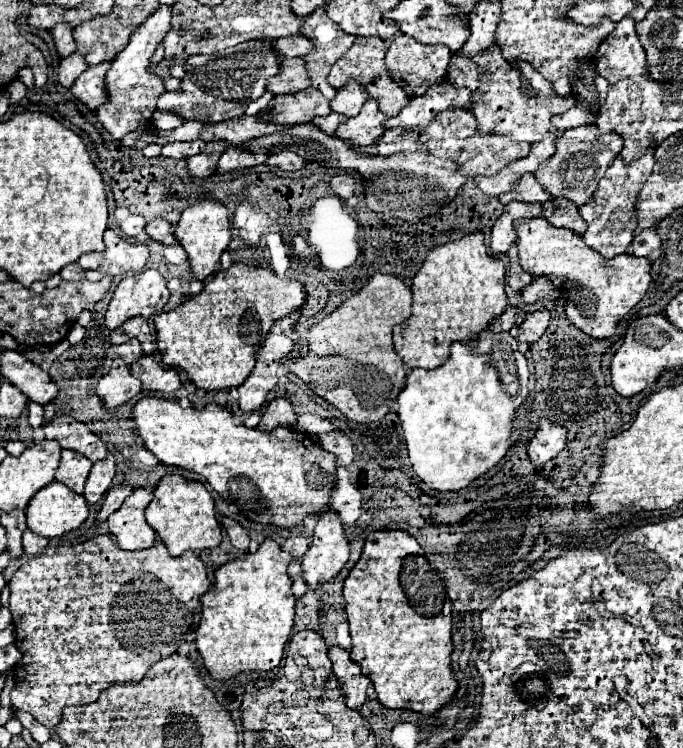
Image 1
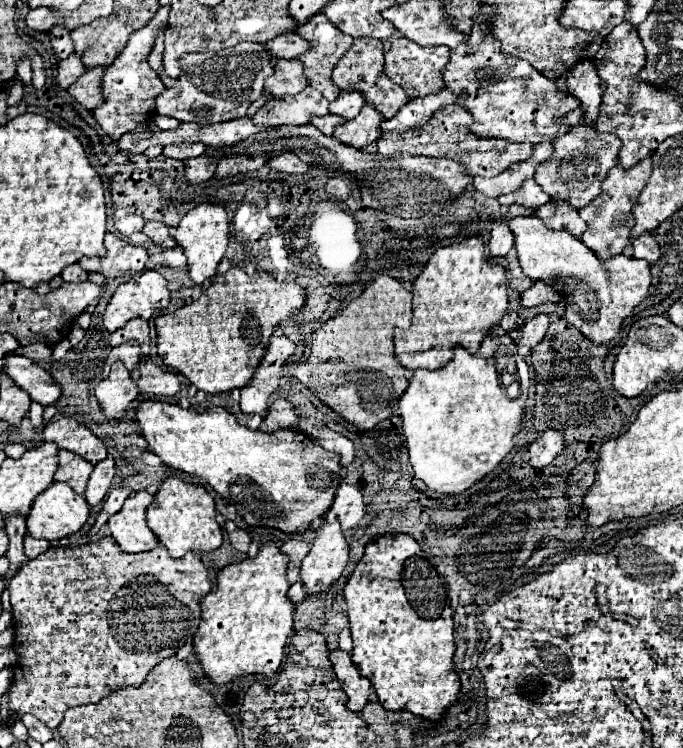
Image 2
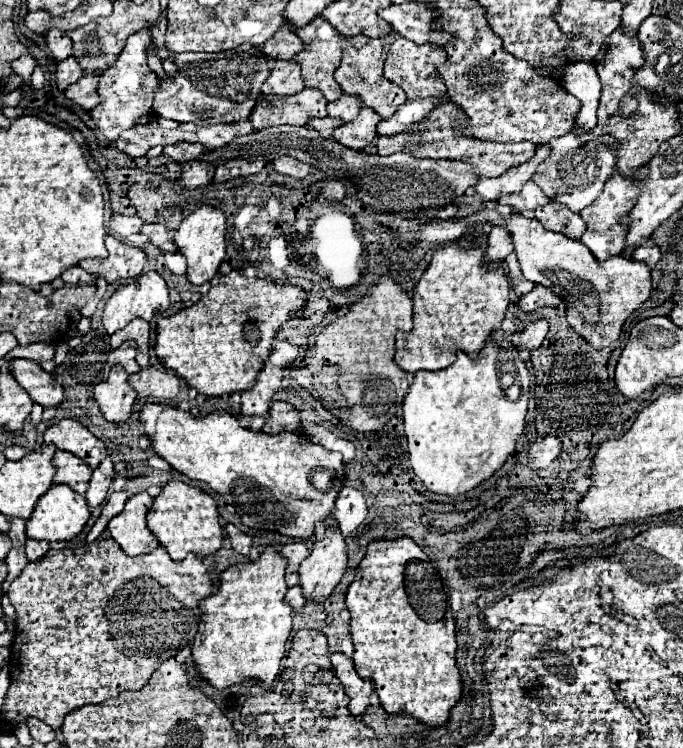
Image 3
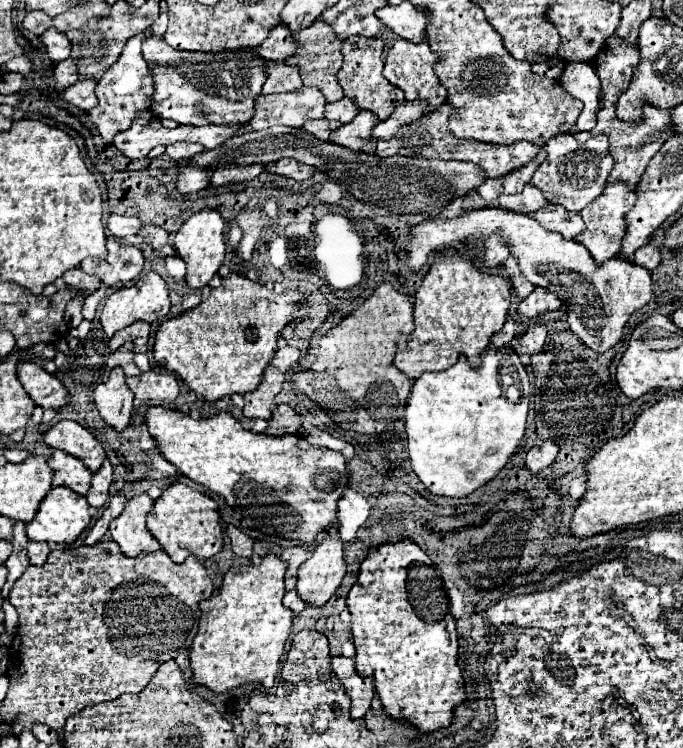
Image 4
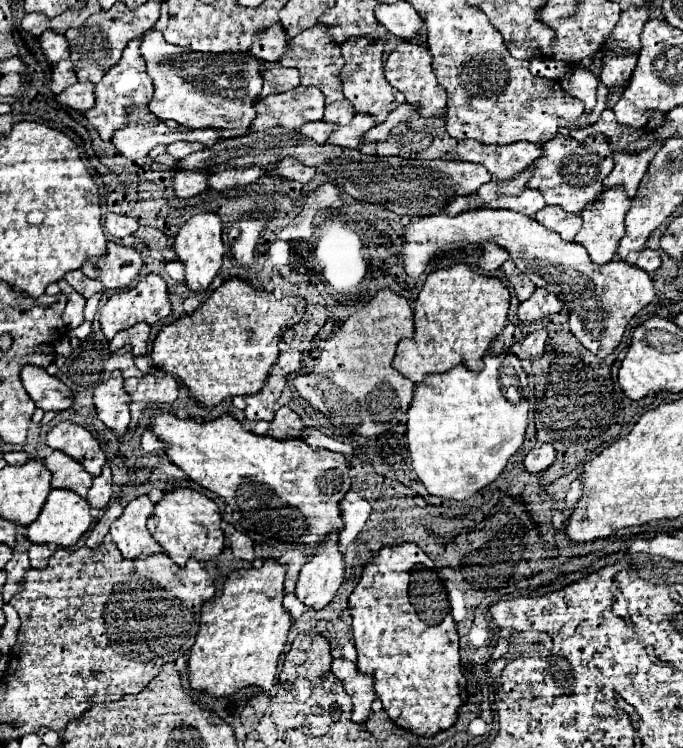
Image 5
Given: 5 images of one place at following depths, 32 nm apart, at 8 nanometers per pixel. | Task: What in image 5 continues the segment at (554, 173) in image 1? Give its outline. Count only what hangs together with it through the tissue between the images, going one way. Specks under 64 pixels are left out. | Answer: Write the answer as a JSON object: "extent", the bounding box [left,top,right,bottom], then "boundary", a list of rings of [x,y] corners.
{"extent":[526,134,614,212],"boundary":[[[556,134],[542,148],[544,154],[534,162],[534,170],[526,188],[540,190],[546,204],[560,206],[566,212],[578,212],[590,198],[598,196],[602,190],[602,180],[614,168],[610,144],[602,134],[592,134],[584,142],[578,142],[564,134]]]}

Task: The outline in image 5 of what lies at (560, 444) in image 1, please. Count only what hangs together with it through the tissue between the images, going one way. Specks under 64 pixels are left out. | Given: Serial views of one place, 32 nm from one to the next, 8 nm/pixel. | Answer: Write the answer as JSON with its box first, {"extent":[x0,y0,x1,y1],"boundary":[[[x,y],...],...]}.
{"extent":[524,444,556,474],"boundary":[[[542,444],[542,446],[538,446],[538,448],[532,448],[532,450],[526,454],[524,466],[526,466],[526,470],[528,470],[530,474],[538,474],[538,472],[550,468],[552,462],[554,462],[554,458],[556,458],[556,452],[554,452],[552,444]]]}

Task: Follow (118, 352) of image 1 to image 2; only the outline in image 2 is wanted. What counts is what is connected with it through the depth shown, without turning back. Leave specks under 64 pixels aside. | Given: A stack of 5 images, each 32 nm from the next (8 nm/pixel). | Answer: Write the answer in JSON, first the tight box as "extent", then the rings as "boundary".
{"extent":[108,344,140,372],"boundary":[[[122,344],[122,346],[116,346],[110,350],[110,356],[108,356],[108,362],[114,364],[116,360],[120,360],[128,372],[136,370],[138,368],[138,356],[140,356],[140,346],[136,344]]]}

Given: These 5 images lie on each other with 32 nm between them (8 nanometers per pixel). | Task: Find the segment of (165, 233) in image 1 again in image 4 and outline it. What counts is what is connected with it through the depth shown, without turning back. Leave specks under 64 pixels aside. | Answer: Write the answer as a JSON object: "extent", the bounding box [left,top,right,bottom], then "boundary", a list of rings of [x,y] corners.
{"extent":[138,224,176,256],"boundary":[[[148,224],[148,226],[142,226],[142,228],[138,230],[138,234],[144,236],[146,242],[148,242],[160,256],[176,256],[176,250],[174,250],[172,244],[170,244],[170,236],[168,236],[168,232],[166,232],[164,228]]]}

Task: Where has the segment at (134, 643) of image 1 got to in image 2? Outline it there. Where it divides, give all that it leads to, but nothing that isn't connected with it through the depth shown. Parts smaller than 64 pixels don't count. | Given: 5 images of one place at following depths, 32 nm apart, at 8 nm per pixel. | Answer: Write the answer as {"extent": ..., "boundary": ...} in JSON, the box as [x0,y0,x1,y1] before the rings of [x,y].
{"extent":[8,536,212,728],"boundary":[[[106,536],[100,540],[88,542],[84,546],[78,546],[78,548],[50,548],[48,552],[44,552],[44,556],[38,556],[36,560],[28,560],[24,564],[24,568],[20,568],[20,572],[10,580],[10,586],[8,586],[10,604],[14,608],[14,632],[16,632],[12,648],[18,654],[18,660],[10,666],[10,670],[12,670],[12,686],[8,690],[10,720],[12,722],[20,720],[18,714],[32,714],[38,720],[42,720],[46,726],[58,728],[60,720],[68,708],[82,706],[82,704],[96,704],[98,700],[102,700],[104,696],[110,696],[112,692],[116,692],[120,688],[140,686],[146,680],[148,672],[156,664],[160,664],[168,656],[174,656],[178,652],[178,648],[182,648],[184,644],[188,644],[192,640],[192,636],[196,634],[198,624],[200,624],[200,598],[204,598],[210,590],[212,590],[212,584],[208,580],[208,572],[196,554],[188,552],[188,556],[184,556],[180,560],[172,560],[168,556],[168,550],[162,544],[156,546],[152,552],[126,554],[120,550],[116,540]]]}

